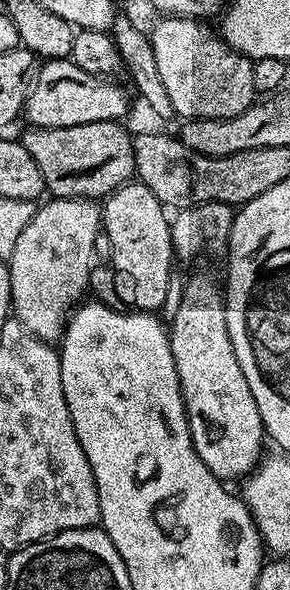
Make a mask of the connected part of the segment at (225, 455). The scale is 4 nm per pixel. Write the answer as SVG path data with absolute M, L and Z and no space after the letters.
M203 274L193 275L183 286L183 295L179 298L179 307L171 322L169 318L169 333L173 364L177 364L187 423L191 439L197 448L197 456L201 456L209 472L213 472L221 480L246 478L261 461L265 431L261 412L257 412L257 400L253 400L253 392L249 392L249 380L245 380L245 372L241 372L241 364L237 364L237 352L233 352L233 344L229 340L227 308L220 287L218 290Z

